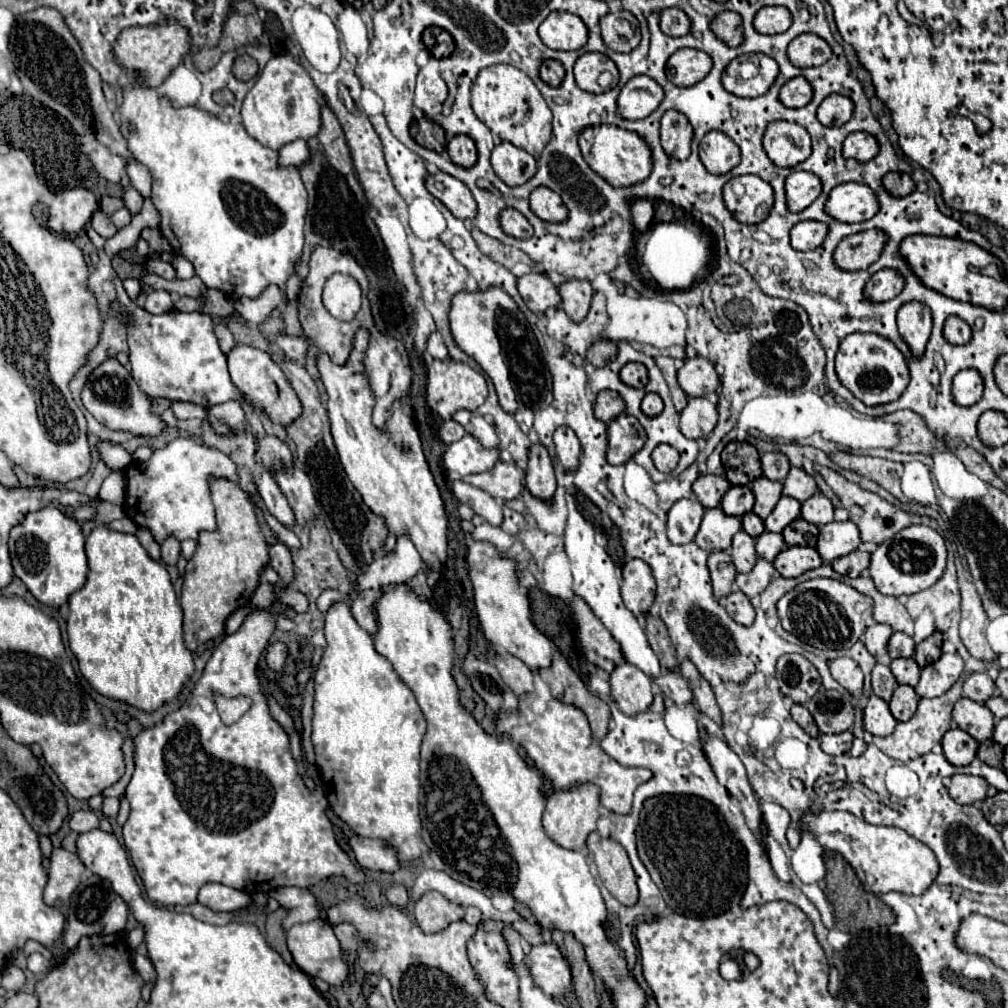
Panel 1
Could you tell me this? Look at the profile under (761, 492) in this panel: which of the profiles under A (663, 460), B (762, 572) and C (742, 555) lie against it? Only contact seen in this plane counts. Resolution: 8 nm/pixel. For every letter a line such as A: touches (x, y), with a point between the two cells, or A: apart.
A: apart
B: apart
C: apart

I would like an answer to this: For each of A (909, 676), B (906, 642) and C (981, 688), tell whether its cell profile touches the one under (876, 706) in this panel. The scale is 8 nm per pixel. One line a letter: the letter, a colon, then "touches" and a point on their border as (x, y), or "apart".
A: apart
B: apart
C: apart

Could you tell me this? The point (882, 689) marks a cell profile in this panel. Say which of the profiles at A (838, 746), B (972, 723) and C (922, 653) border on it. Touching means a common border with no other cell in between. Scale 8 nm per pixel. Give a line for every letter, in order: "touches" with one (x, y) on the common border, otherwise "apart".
A: apart
B: apart
C: apart

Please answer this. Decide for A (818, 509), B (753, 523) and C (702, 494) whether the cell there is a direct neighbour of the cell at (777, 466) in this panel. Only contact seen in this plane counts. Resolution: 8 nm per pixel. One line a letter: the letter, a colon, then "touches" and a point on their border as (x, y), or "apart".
A: apart
B: apart
C: apart

